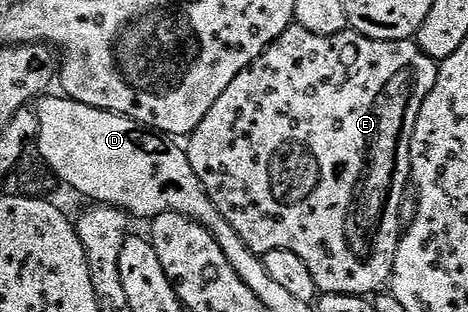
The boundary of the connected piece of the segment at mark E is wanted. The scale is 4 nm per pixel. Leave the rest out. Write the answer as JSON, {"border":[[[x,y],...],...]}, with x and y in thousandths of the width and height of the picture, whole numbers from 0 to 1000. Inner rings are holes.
{"border":[[[624,80],[592,131],[577,138],[515,237],[464,311],[455,349],[438,362],[429,401],[410,420],[395,458],[395,481],[404,503],[404,529],[412,529],[412,554],[434,587],[434,603],[455,657],[506,734],[506,760],[541,798],[541,811],[556,824],[583,811],[592,798],[609,798],[618,811],[635,811],[652,849],[660,849],[660,875],[669,875],[669,901],[677,926],[692,946],[774,946],[799,949],[816,936],[835,904],[835,865],[844,814],[853,795],[857,763],[857,715],[853,686],[861,676],[861,631],[874,612],[878,567],[878,442],[882,413],[891,401],[891,362],[900,362],[904,317],[925,285],[938,244],[932,192],[919,189],[895,151],[893,135],[878,125],[823,131],[821,125],[791,125],[767,99],[737,96],[709,112],[679,112],[660,106],[660,93]],[[848,490],[844,529],[810,522],[810,503]]]}

